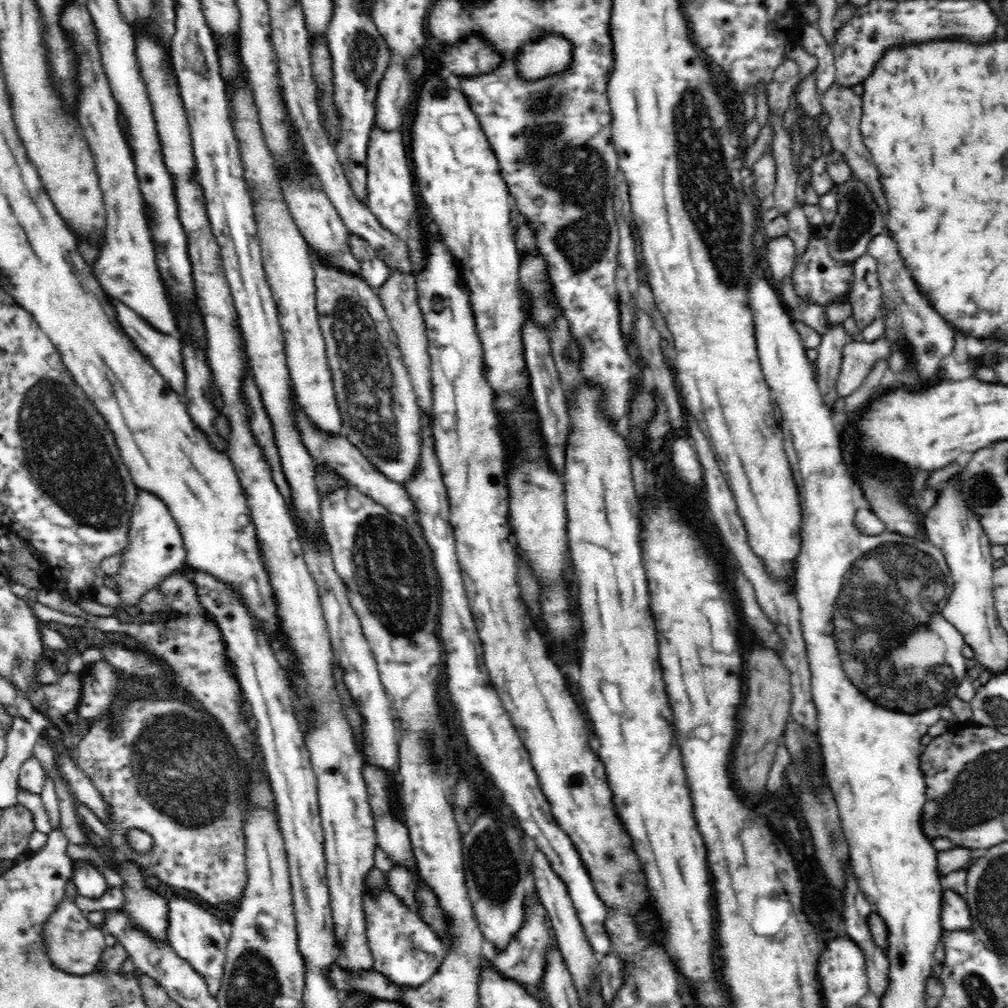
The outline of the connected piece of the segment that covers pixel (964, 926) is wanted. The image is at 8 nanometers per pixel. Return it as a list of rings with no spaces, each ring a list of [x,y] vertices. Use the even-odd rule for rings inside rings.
[[[946,889],[942,897],[941,928],[948,931],[971,931],[973,920],[963,895]]]

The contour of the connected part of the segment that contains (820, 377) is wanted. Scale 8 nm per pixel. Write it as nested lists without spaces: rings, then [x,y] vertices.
[[[843,323],[832,325],[822,335],[822,341],[813,355],[819,392],[832,412],[835,412],[834,406],[839,398],[836,393],[836,379],[841,370],[843,350],[851,340]]]

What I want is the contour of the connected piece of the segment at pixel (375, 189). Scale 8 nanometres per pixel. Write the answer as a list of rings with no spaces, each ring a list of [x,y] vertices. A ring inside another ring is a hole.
[[[374,124],[366,154],[366,205],[379,220],[381,226],[397,236],[402,236],[411,219],[419,213],[420,204],[411,159],[404,147],[401,131],[383,130]]]

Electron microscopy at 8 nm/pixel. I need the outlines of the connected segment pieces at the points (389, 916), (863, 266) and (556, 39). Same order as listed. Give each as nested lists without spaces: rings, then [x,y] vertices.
[[[388,882],[380,893],[372,893],[369,884],[364,884],[363,893],[364,919],[367,920],[365,932],[372,953],[372,967],[398,986],[418,988],[428,982],[447,955],[444,943],[418,916],[416,910],[392,892]]]
[[[866,253],[853,264],[853,284],[849,293],[853,317],[861,335],[880,317],[880,292],[876,261]]]
[[[544,32],[540,38],[530,38],[515,57],[516,73],[520,79],[533,83],[546,77],[565,73],[572,62],[571,40],[557,32]]]

